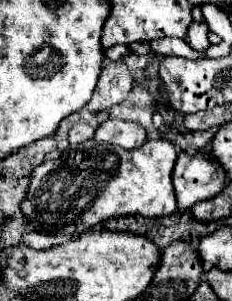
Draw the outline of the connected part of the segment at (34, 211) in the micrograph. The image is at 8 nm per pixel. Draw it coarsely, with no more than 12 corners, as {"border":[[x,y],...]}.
{"border":[[86,140],[32,170],[30,230],[170,216],[176,150]]}

